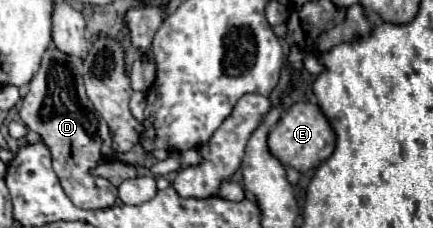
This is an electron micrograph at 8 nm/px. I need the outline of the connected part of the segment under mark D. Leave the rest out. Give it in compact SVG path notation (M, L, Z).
M54 47L44 53L40 69L30 81L28 93L22 101L20 117L26 127L36 131L52 151L52 167L60 179L62 189L76 207L106 209L116 203L118 189L110 181L102 177L92 177L90 173L92 167L102 163L102 143L110 137L110 129L86 97L76 59L66 57Z

